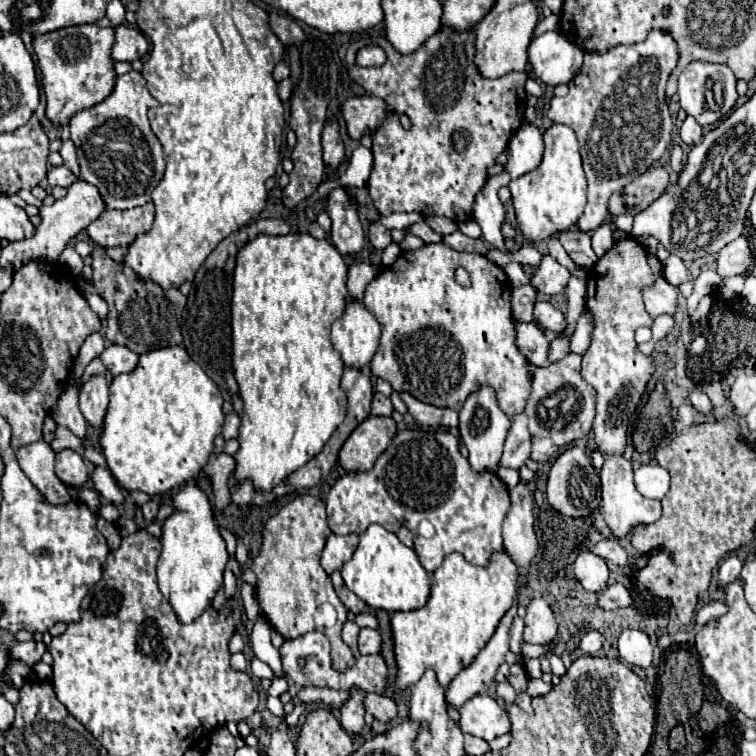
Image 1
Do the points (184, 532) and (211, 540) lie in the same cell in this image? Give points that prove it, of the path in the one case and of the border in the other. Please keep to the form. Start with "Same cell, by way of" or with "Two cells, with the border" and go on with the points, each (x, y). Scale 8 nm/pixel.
Same cell, by way of (198, 534)

